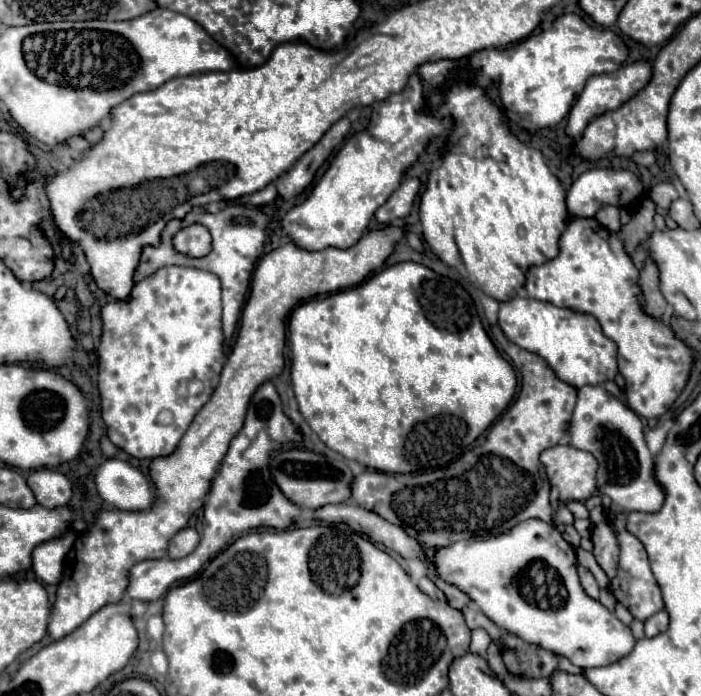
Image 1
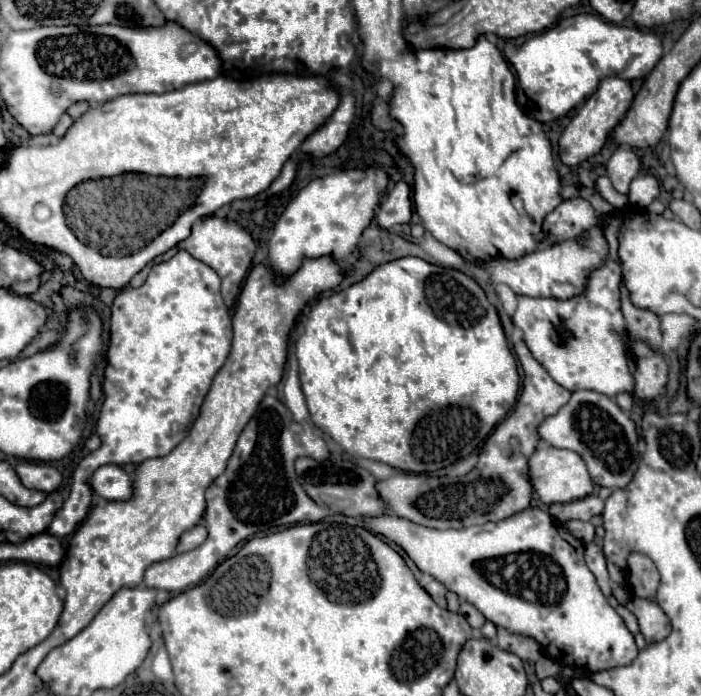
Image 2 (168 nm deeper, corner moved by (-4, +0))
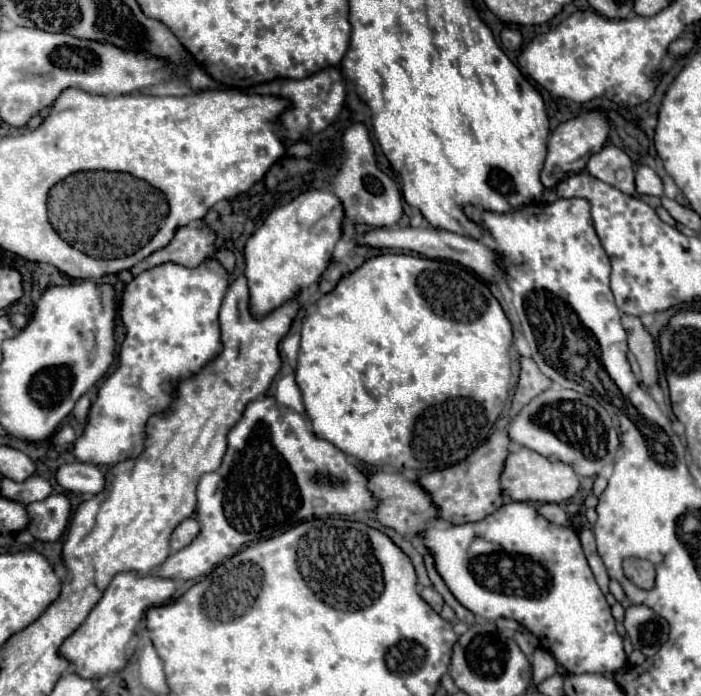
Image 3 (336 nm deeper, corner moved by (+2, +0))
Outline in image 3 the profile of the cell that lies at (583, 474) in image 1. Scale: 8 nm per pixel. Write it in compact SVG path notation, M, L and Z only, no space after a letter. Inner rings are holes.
M513 447L501 475L503 491L507 491L515 501L531 503L567 503L579 489L579 477L571 465L563 461L549 461L547 457L531 451L527 447Z

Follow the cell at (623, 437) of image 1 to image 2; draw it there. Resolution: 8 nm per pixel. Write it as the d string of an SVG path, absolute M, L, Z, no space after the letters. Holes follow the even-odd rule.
M573 391L571 399L537 429L541 441L557 449L579 453L587 465L593 483L601 487L625 487L637 471L641 453L637 447L635 423L619 409L619 405L595 391Z

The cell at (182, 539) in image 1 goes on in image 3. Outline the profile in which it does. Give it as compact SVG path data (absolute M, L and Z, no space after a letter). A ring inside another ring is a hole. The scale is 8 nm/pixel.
M185 519L183 523L177 525L177 529L173 531L173 537L171 537L171 549L173 551L179 551L183 547L187 547L199 533L199 523L195 519Z

